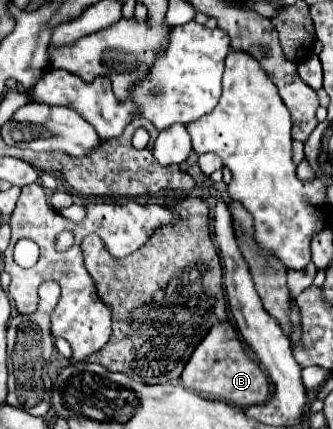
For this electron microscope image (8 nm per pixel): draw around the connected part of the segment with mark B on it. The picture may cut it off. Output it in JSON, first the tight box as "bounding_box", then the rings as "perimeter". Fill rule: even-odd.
{"bounding_box":[181,319,271,409],"perimeter":[[[225,319],[221,323],[215,323],[205,339],[197,345],[193,351],[189,363],[185,365],[185,371],[181,375],[181,383],[203,397],[211,399],[221,399],[227,403],[233,403],[241,409],[251,407],[251,405],[261,405],[267,403],[271,395],[271,383],[265,371],[259,367],[259,363],[251,361],[249,355],[243,351],[241,341],[237,337],[235,327]]]}

